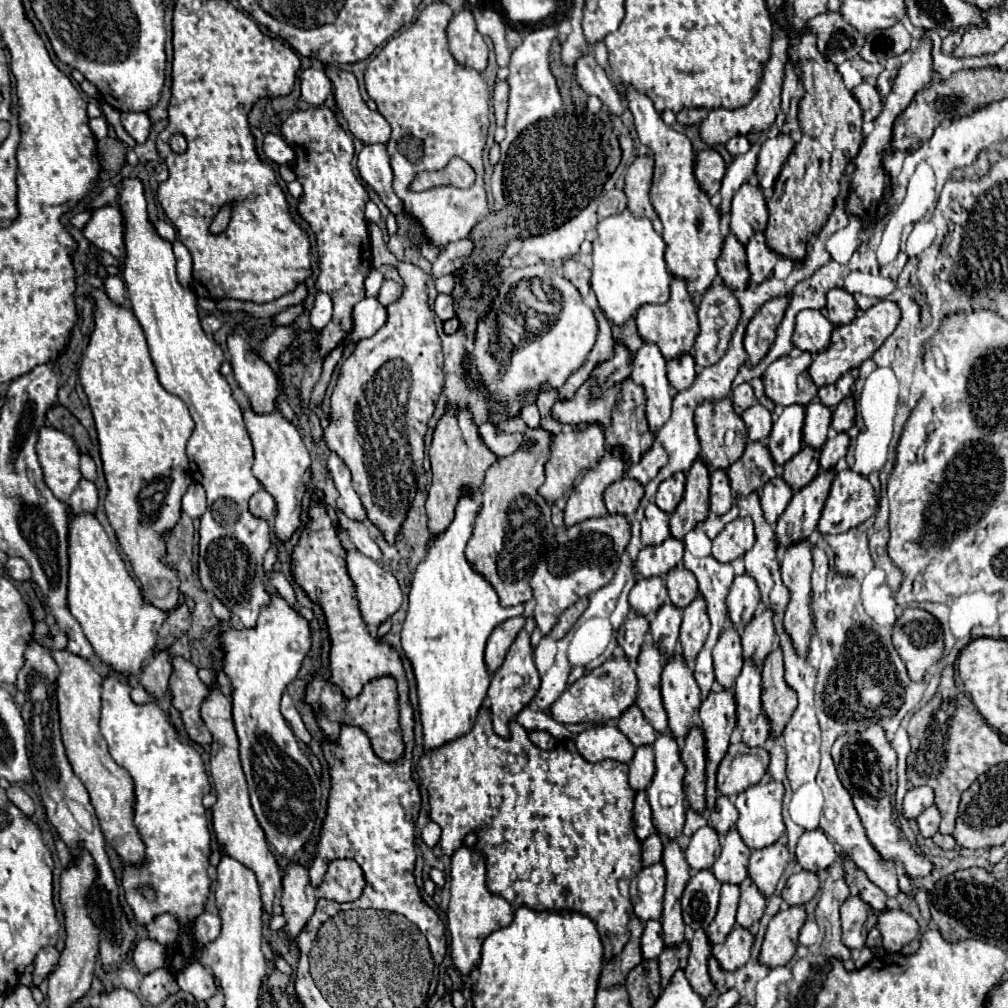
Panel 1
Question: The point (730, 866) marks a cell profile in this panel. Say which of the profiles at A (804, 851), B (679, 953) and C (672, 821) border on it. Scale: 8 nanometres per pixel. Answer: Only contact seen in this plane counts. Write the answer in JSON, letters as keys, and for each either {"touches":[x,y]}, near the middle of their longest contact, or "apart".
{"A":"apart","B":"apart","C":"apart"}

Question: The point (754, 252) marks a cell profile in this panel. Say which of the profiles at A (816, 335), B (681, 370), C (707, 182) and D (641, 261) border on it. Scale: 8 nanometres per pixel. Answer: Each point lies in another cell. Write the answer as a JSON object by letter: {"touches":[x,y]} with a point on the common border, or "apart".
{"A":"apart","B":"apart","C":"apart","D":"apart"}

